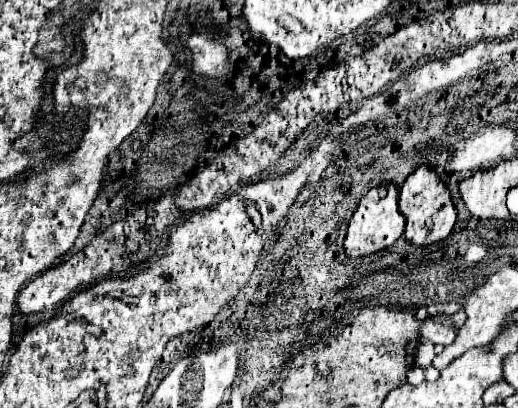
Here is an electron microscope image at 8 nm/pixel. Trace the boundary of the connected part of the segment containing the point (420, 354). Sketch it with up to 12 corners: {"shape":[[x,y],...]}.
{"shape":[[421,338],[415,353],[415,364],[431,365],[436,355],[434,344]]}

